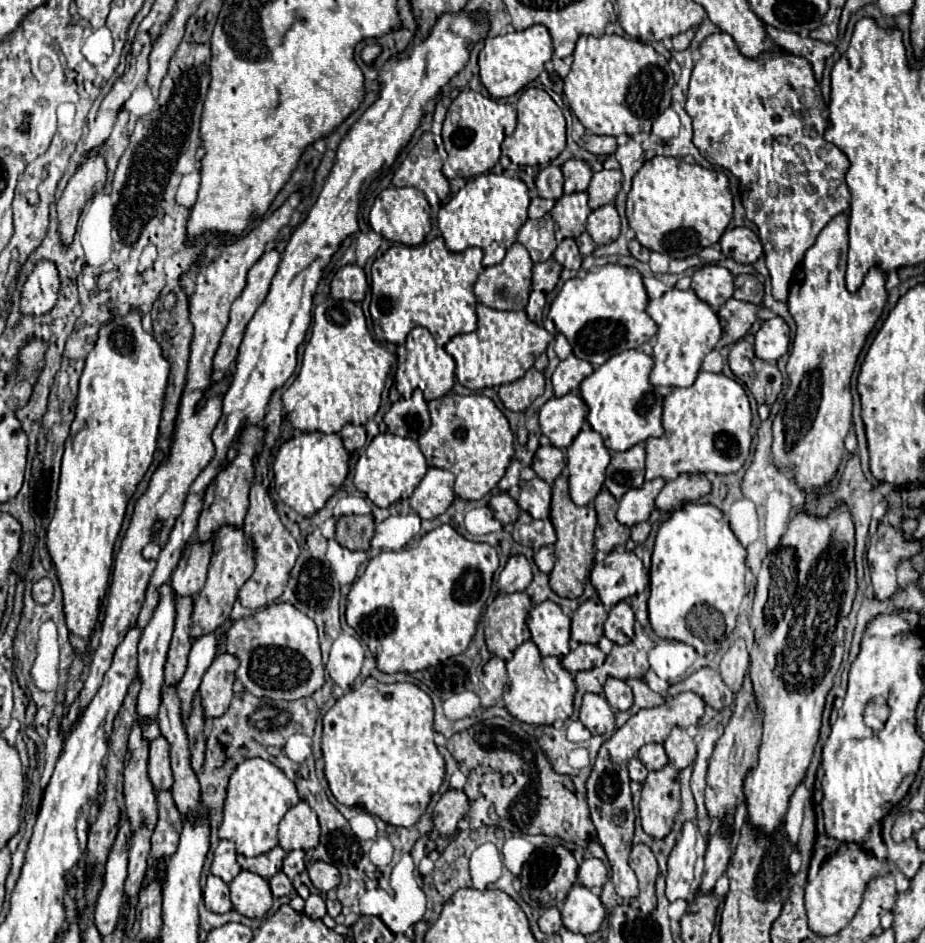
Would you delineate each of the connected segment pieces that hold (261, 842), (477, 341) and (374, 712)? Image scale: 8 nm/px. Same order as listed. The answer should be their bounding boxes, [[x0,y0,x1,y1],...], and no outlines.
[[219,758,299,856],[445,304,553,390],[323,678,445,826]]

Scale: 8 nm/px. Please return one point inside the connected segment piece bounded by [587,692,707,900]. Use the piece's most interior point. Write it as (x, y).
(611, 809)

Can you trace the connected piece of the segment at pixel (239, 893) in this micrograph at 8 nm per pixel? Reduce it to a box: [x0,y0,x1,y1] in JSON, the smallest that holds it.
[231,870,273,918]

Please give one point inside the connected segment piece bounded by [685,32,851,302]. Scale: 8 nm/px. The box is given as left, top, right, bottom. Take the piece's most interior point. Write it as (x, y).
(756, 117)

